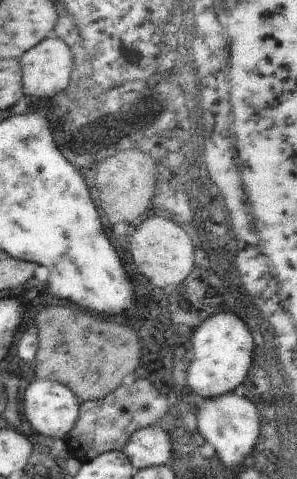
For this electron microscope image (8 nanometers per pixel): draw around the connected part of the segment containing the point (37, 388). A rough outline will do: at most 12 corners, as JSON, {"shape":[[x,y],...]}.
{"shape":[[36,378],[22,418],[51,441],[65,439],[81,402],[65,384]]}

